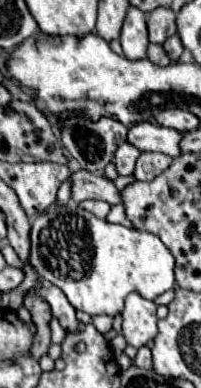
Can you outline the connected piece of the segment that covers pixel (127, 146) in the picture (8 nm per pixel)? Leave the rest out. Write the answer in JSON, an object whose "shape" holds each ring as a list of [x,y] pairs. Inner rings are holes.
{"shape":[[[130,142],[120,144],[120,148],[116,150],[116,170],[118,170],[118,174],[124,174],[124,176],[132,174],[140,154],[142,152],[134,144],[130,144]]]}

